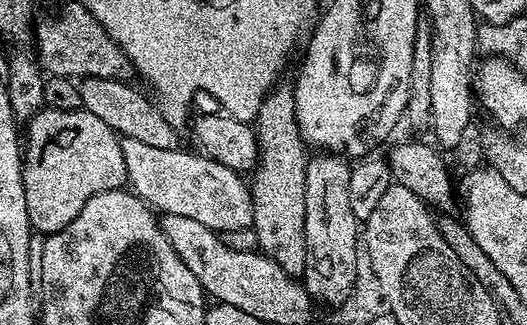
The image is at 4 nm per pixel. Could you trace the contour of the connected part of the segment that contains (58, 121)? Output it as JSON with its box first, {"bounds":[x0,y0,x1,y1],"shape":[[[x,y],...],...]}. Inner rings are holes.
{"bounds":[23,107,127,233],"shape":[[[44,107],[27,121],[23,132],[23,190],[27,198],[29,226],[34,233],[63,230],[95,194],[125,188],[127,162],[123,162],[122,137],[95,114],[81,108],[59,110]]]}

